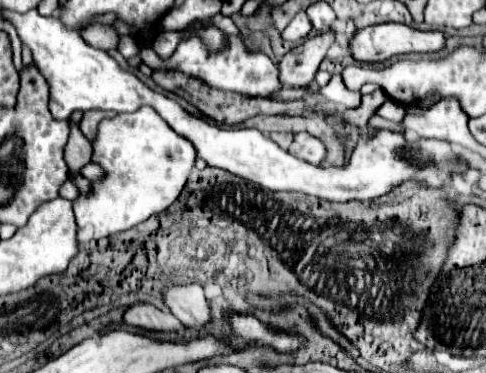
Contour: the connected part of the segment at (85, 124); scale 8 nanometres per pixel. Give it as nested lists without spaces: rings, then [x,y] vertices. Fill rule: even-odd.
[[[88,111],[84,113],[82,121],[80,121],[80,131],[86,135],[86,139],[92,143],[94,141],[94,135],[98,131],[98,125],[102,119],[106,117],[114,117],[116,113],[104,113],[104,111]]]

